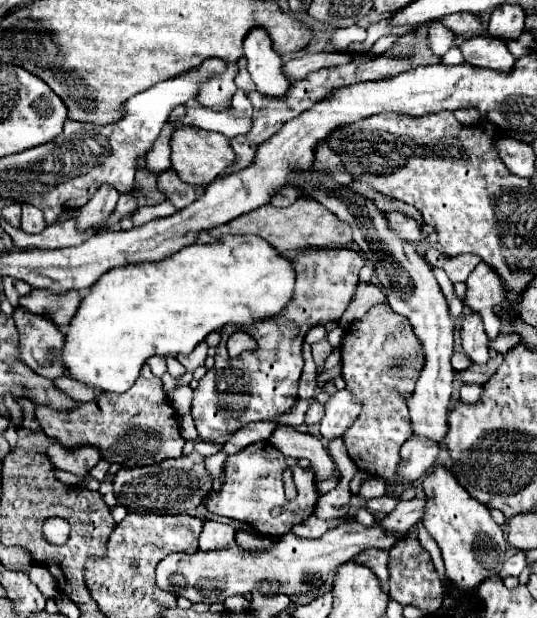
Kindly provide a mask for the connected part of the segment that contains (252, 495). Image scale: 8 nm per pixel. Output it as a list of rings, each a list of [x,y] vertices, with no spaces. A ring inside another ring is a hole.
[[[269,441],[251,443],[245,449],[241,449],[235,455],[229,455],[223,465],[225,481],[219,491],[209,491],[205,495],[205,507],[215,513],[229,519],[243,521],[251,525],[255,531],[259,531],[265,537],[281,537],[293,529],[293,525],[305,521],[315,509],[317,503],[317,489],[315,489],[315,473],[311,467],[303,469],[297,465],[289,467],[295,487],[297,487],[297,499],[287,501],[285,489],[283,489],[283,473],[287,471],[287,463],[283,453],[273,447]]]

